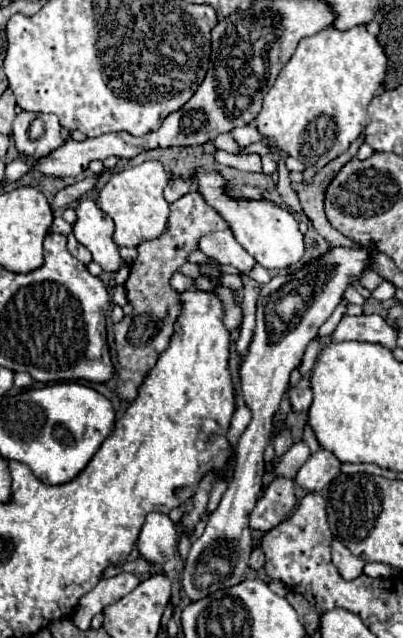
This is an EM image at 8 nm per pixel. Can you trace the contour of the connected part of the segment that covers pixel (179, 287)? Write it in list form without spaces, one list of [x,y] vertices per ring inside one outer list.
[[[175,272],[175,274],[173,274],[173,278],[171,278],[169,282],[171,282],[171,286],[173,286],[177,292],[183,292],[183,290],[193,288],[193,280],[191,280],[189,276],[179,274],[179,272]]]

